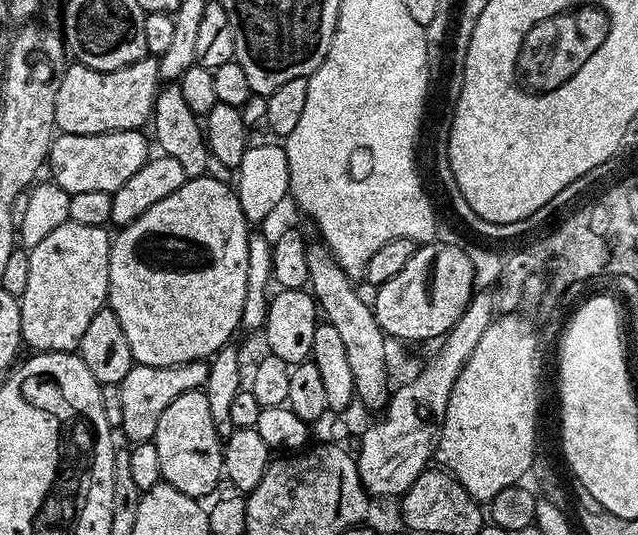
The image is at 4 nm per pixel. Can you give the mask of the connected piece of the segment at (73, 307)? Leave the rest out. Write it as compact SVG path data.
M67 220L61 226L55 227L38 246L29 249L31 264L27 267L27 288L23 290L23 295L19 300L21 303L21 339L28 348L30 345L30 350L46 353L67 353L76 350L83 339L83 331L87 331L91 319L95 319L99 310L106 308L109 296L109 247L111 244L111 233L108 233L109 231L105 227L86 227L83 223Z

